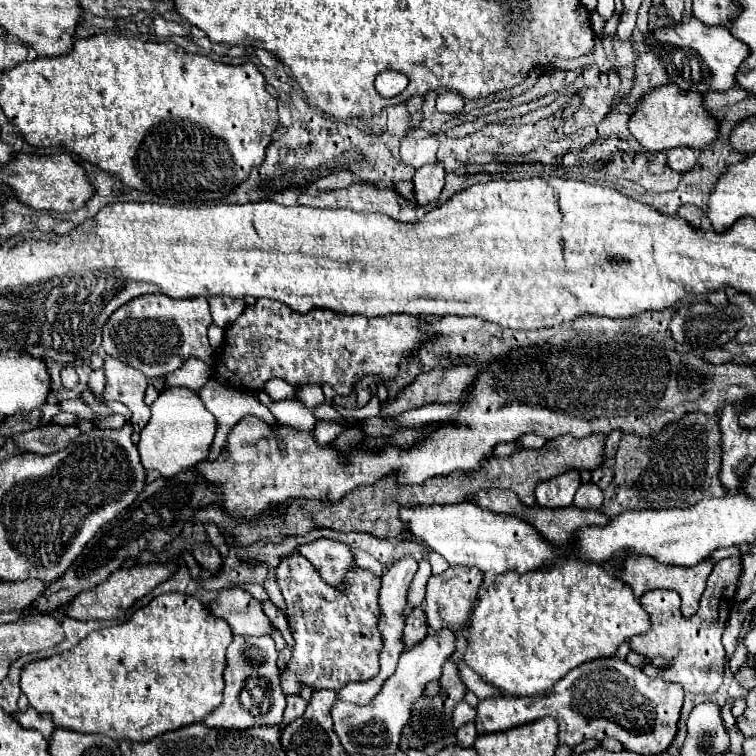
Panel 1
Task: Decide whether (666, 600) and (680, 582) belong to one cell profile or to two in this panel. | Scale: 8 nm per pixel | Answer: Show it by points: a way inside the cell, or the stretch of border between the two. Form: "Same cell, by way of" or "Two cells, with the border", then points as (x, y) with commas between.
Two cells, with the border (639, 599), (647, 592), (652, 592), (656, 589), (672, 590), (681, 597), (682, 613), (686, 617), (692, 616), (699, 610), (700, 601), (714, 564)

